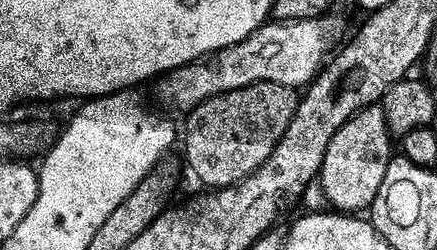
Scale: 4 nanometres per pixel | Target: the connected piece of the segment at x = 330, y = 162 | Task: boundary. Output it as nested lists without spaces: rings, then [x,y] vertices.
[[[382,104],[364,107],[340,128],[327,150],[320,175],[326,198],[334,205],[331,207],[335,211],[366,212],[362,210],[379,201],[380,184],[384,184],[392,157],[390,141],[390,125],[386,119],[385,105]]]

